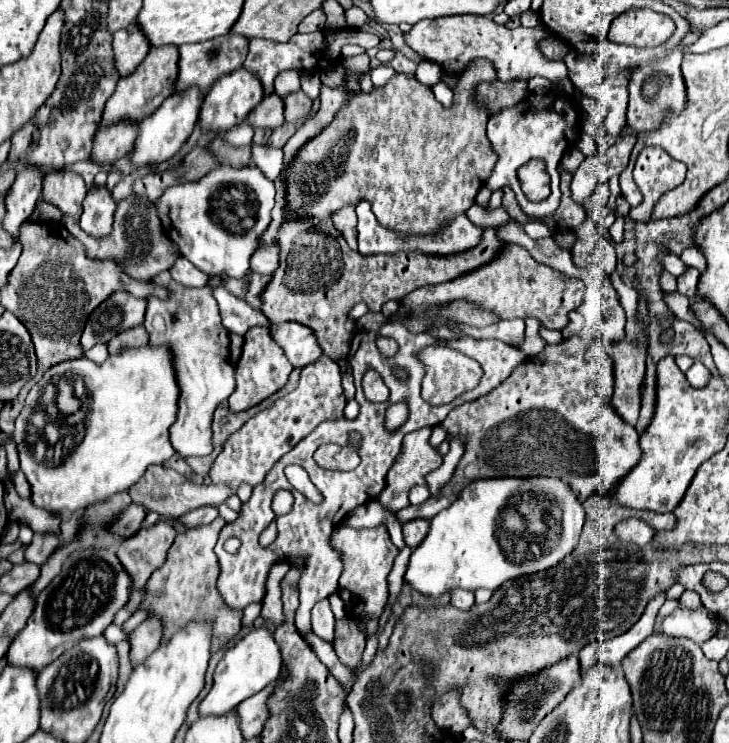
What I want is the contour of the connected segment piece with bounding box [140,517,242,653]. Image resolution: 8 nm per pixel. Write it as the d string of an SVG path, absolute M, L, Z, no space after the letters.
M216 517L210 525L202 525L180 533L174 545L168 549L166 561L158 567L144 585L144 599L140 609L144 609L150 617L160 617L162 621L162 643L166 643L174 629L184 629L186 623L210 623L212 627L212 653L222 649L240 629L242 611L234 611L222 603L218 589L214 589L218 577L218 559L214 555L214 543L218 539L218 531L224 527L224 519Z

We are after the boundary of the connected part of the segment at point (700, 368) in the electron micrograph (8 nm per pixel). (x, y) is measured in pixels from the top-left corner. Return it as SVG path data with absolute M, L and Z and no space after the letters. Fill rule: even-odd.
M696 359L694 365L686 371L686 377L688 377L688 381L690 381L694 387L702 387L702 385L706 385L706 381L712 379L712 373Z

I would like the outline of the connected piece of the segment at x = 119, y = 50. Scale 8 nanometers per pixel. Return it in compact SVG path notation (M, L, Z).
M132 23L130 27L124 27L122 31L114 33L112 49L114 49L114 67L120 73L120 77L126 77L134 73L134 69L144 61L144 57L150 51L150 43L146 43L146 37Z

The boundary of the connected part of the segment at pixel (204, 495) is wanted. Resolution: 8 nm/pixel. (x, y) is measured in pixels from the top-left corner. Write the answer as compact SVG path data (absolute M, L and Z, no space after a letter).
M150 465L146 469L146 473L140 477L138 483L134 483L134 487L130 487L130 497L134 503L150 509L150 511L156 511L158 515L162 517L180 517L196 507L202 507L202 505L218 505L222 501L226 501L230 493L228 487L222 487L222 485L196 485L192 483L190 479L186 479L184 475L168 469L168 467L162 467L162 465Z

